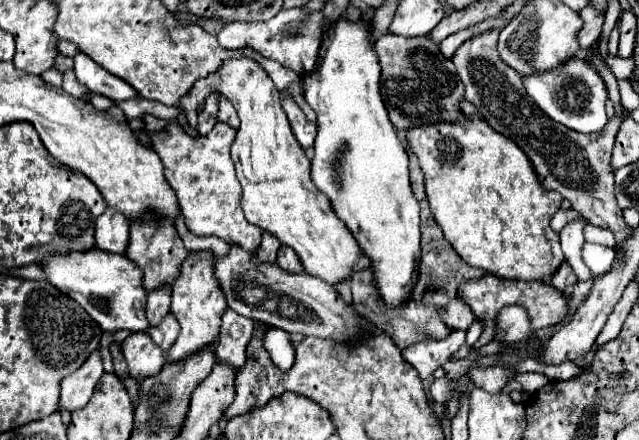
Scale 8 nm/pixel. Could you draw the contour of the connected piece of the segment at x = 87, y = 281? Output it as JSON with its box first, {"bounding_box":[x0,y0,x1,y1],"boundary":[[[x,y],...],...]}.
{"bounding_box":[41,248,149,332],"boundary":[[[91,248],[87,252],[71,252],[67,256],[49,256],[43,260],[41,268],[45,270],[47,280],[81,304],[103,330],[115,332],[127,328],[131,332],[143,332],[149,328],[145,314],[147,290],[143,288],[143,272],[125,254],[109,254],[105,250]]]}

